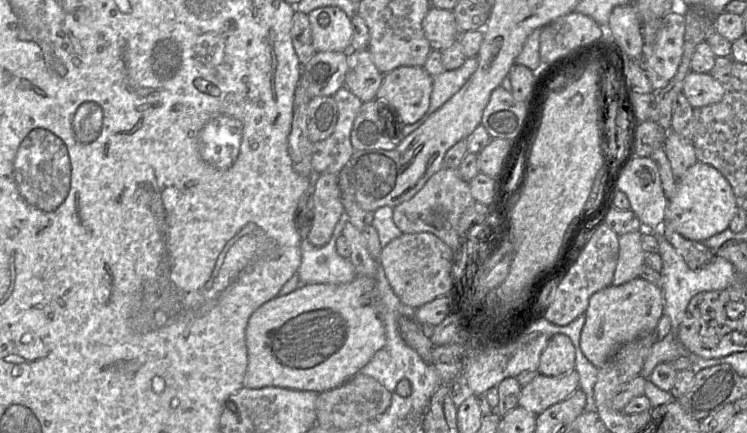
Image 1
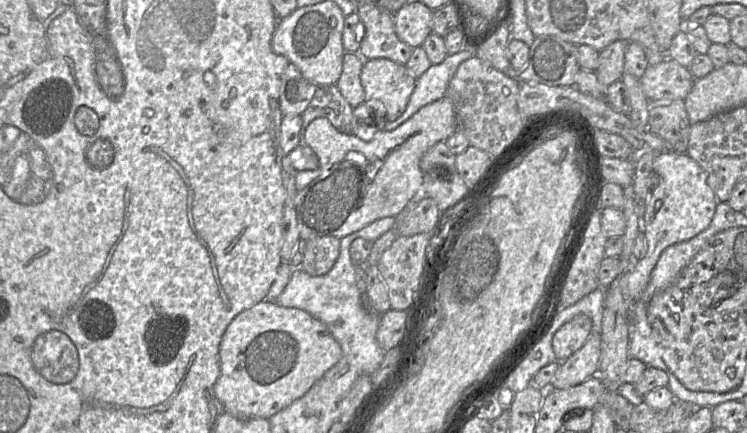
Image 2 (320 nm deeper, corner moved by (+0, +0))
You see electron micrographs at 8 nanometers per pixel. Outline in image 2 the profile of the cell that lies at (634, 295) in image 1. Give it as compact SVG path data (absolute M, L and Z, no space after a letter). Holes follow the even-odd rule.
M663 151L655 157L653 168L658 175L658 184L642 217L646 254L620 275L620 287L628 300L628 310L642 298L661 253L669 246L687 241L704 231L710 225L717 206L717 199L707 183L706 171L687 153Z

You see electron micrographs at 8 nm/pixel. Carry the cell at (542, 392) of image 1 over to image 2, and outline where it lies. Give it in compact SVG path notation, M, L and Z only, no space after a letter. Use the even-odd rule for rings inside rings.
M591 333L585 344L567 360L559 361L560 366L550 388L564 389L583 383L598 374L601 355L601 334Z

